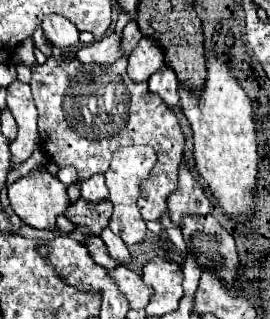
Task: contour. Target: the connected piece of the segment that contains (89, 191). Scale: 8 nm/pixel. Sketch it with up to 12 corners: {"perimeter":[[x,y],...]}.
{"perimeter":[[96,174],[82,182],[88,202],[108,198],[104,176]]}

